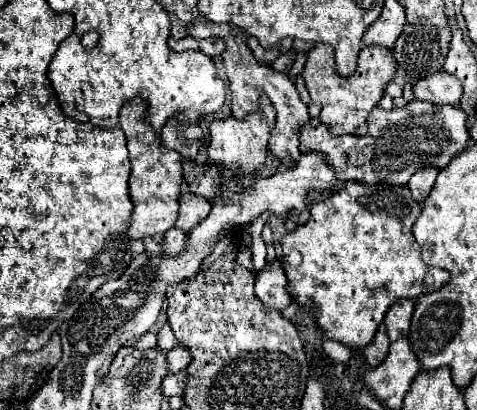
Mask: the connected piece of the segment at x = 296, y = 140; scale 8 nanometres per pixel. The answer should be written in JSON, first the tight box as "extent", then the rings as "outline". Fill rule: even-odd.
{"extent":[222,26,310,159],"outline":[[[232,26],[224,34],[224,44],[226,44],[226,52],[222,54],[222,62],[224,62],[226,76],[230,82],[230,92],[232,92],[232,116],[240,120],[246,118],[250,112],[260,110],[260,96],[268,96],[268,100],[276,108],[276,126],[270,136],[270,152],[280,159],[299,159],[302,154],[300,152],[300,128],[310,124],[310,114],[308,114],[308,106],[300,100],[300,94],[294,82],[286,74],[278,74],[270,66],[260,64],[252,56],[252,50],[248,48],[244,34],[236,26]]]}

